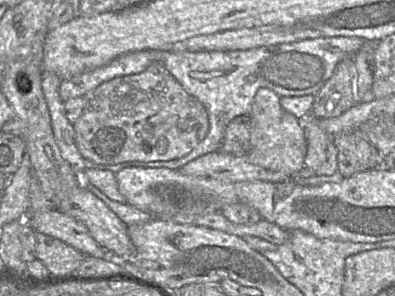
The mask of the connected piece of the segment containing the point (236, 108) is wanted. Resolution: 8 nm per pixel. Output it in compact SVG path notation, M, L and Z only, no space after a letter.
M319 37L304 39L291 43L266 45L249 50L235 51L206 51L206 52L184 52L184 51L160 51L141 50L121 55L106 65L79 74L71 79L61 80L59 85L59 96L63 103L74 97L81 97L93 91L104 82L114 78L129 76L145 71L152 63L161 63L168 72L176 79L182 88L194 99L199 101L208 113L209 129L205 138L186 156L169 161L131 161L126 167L150 167L167 168L178 170L188 162L207 153L220 150L220 146L228 123L238 116L249 116L256 91L259 88L268 88L279 97L283 96L305 96L316 95L330 78L336 65L345 57L353 56L368 41L352 37Z

